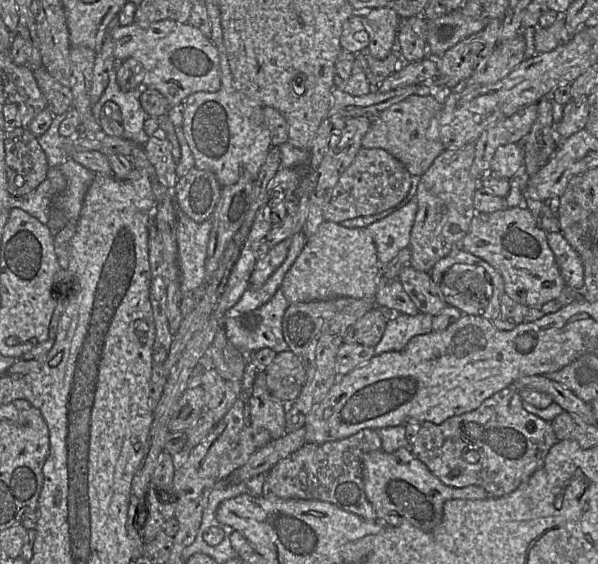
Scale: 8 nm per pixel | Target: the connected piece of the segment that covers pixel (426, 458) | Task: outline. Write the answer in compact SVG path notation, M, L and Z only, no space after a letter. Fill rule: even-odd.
M507 387L486 399L471 412L450 417L440 424L422 422L418 434L410 443L410 451L444 484L457 488L475 485L483 488L492 497L500 497L513 492L540 469L550 448L557 442L551 423L527 412L519 392L513 387ZM467 450L478 452L477 462L471 463L463 459L462 454ZM452 470L458 470L458 474L451 476Z

